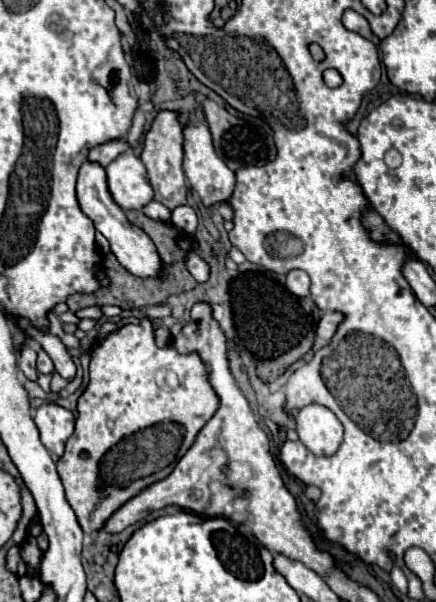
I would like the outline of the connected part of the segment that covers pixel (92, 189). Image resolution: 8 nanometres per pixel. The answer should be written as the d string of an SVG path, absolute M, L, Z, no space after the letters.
M85 161L79 169L79 179L77 179L77 201L81 211L93 221L95 229L109 241L111 245L111 253L117 257L117 261L133 275L137 277L157 277L161 273L161 259L159 253L153 245L153 241L149 239L149 235L131 225L123 213L123 209L113 201L109 189L107 189L107 175L105 169L97 163L89 163Z

